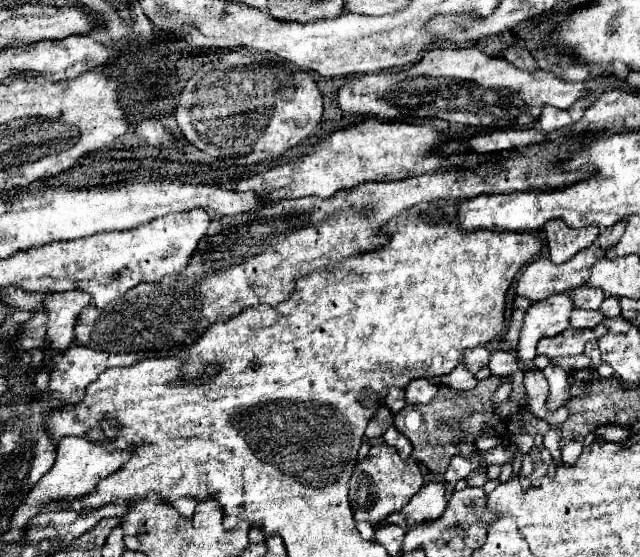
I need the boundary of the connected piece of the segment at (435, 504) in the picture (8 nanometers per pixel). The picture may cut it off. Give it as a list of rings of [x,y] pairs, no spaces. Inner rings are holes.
[[[432,482],[422,486],[416,496],[402,508],[402,512],[394,512],[392,516],[386,516],[378,526],[384,524],[396,524],[410,528],[420,522],[430,522],[436,520],[444,514],[446,500],[444,500],[444,484],[442,482]]]

